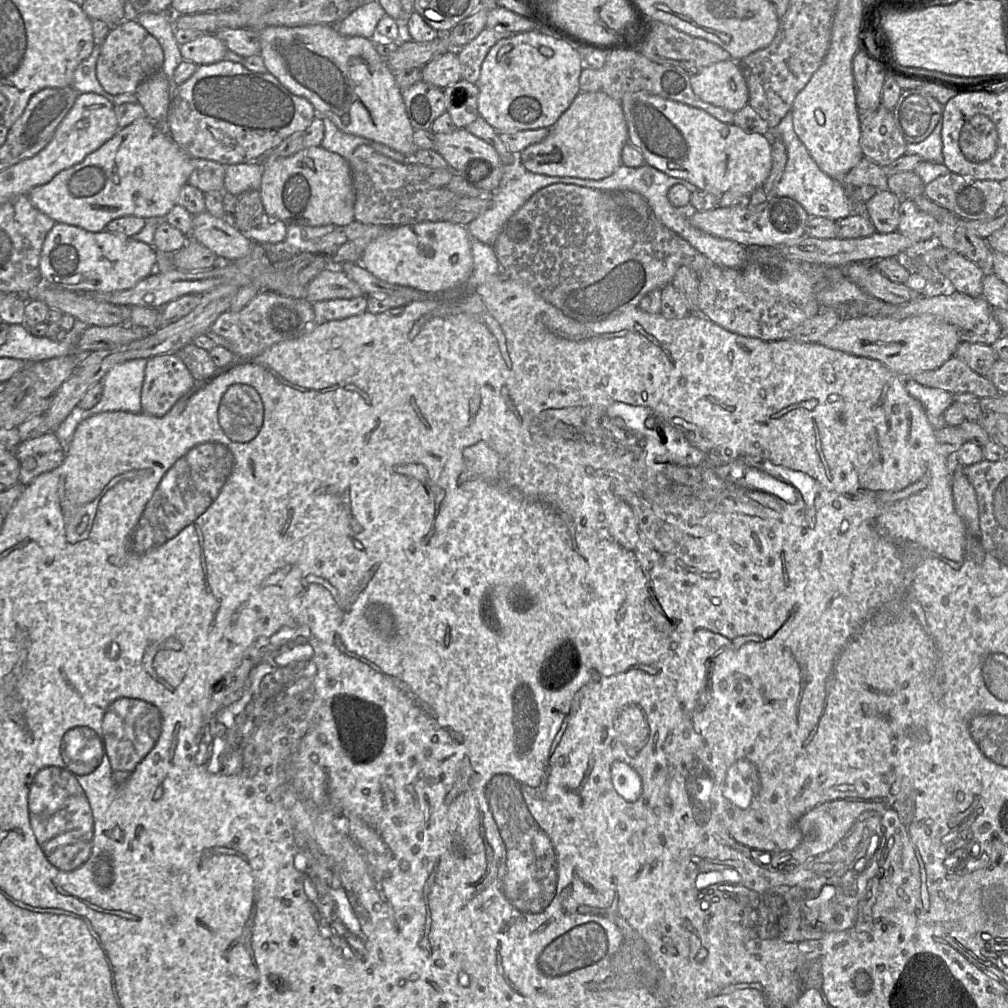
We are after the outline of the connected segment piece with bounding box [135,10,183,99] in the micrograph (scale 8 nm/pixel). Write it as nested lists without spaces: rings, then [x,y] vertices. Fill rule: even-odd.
[[[171,10],[166,13],[143,13],[135,18],[143,28],[145,28],[160,43],[164,52],[164,63],[162,72],[167,76],[171,87],[171,98],[178,85],[174,81],[174,72],[183,61],[180,46],[175,38],[174,17]]]

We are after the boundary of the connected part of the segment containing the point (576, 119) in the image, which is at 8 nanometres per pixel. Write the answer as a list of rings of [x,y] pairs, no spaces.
[[[580,92],[549,128],[548,135],[541,142],[526,147],[517,158],[519,166],[531,173],[600,180],[610,176],[622,164],[621,152],[627,142],[628,128],[620,102],[604,92]]]

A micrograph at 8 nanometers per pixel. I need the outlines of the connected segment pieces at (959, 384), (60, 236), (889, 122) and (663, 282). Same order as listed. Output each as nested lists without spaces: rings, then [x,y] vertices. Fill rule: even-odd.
[[[955,356],[939,368],[916,373],[911,378],[922,385],[940,388],[952,394],[971,393],[978,398],[1001,394],[987,376],[976,373]]]
[[[55,223],[41,251],[40,272],[46,285],[78,292],[116,292],[134,287],[157,269],[158,251],[151,245],[110,231],[89,232]]]
[[[881,104],[873,112],[860,114],[860,146],[864,157],[881,167],[891,164],[906,154],[907,143],[895,123],[893,111],[886,109]]]
[[[551,184],[534,193],[504,224],[493,249],[500,264],[501,273],[507,278],[522,283],[541,296],[545,301],[558,308],[566,316],[580,322],[598,322],[622,314],[629,308],[636,307],[641,299],[654,289],[663,289],[671,284],[681,266],[687,266],[698,275],[713,264],[706,256],[693,248],[686,240],[664,226],[652,213],[644,217],[635,211],[624,199],[624,195],[612,191],[600,191],[574,184]]]

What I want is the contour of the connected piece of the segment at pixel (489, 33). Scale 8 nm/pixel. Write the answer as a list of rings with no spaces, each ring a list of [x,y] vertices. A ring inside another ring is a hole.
[[[485,27],[480,34],[471,42],[466,44],[460,49],[457,50],[458,58],[462,67],[462,79],[467,80],[471,83],[476,84],[481,71],[481,65],[487,56],[490,49],[501,39],[509,37],[513,34],[517,33],[510,33],[510,32],[498,32],[494,29]]]

